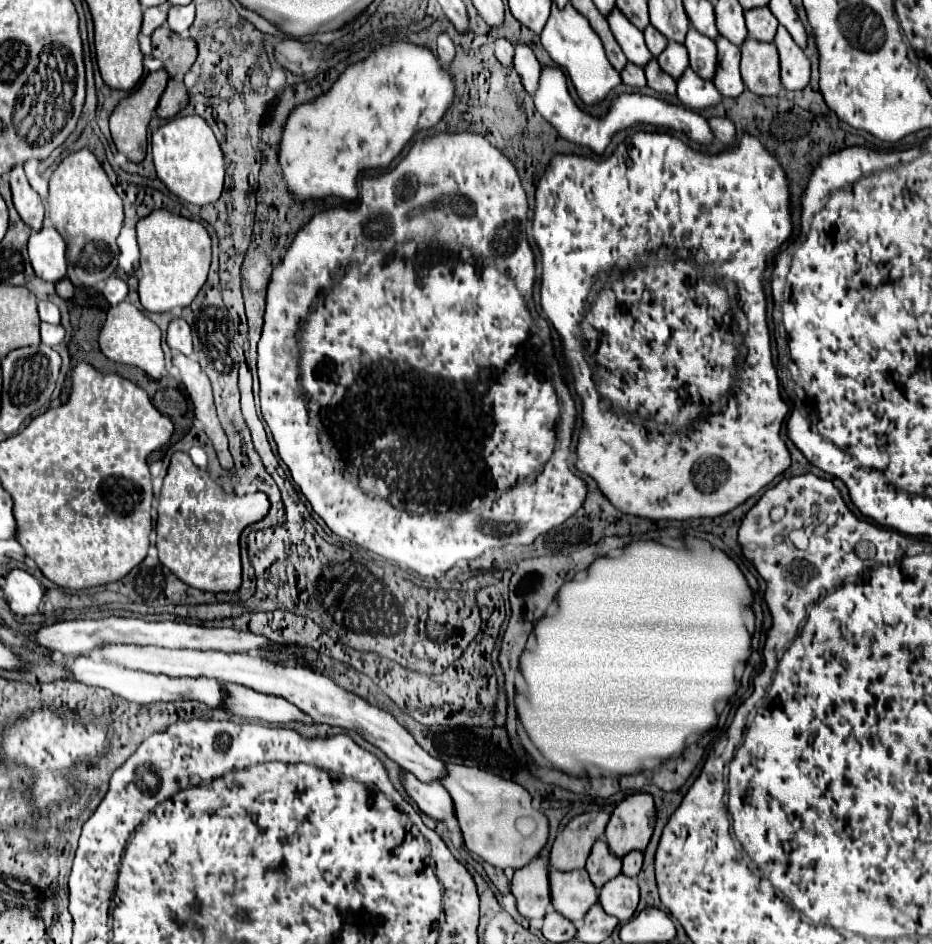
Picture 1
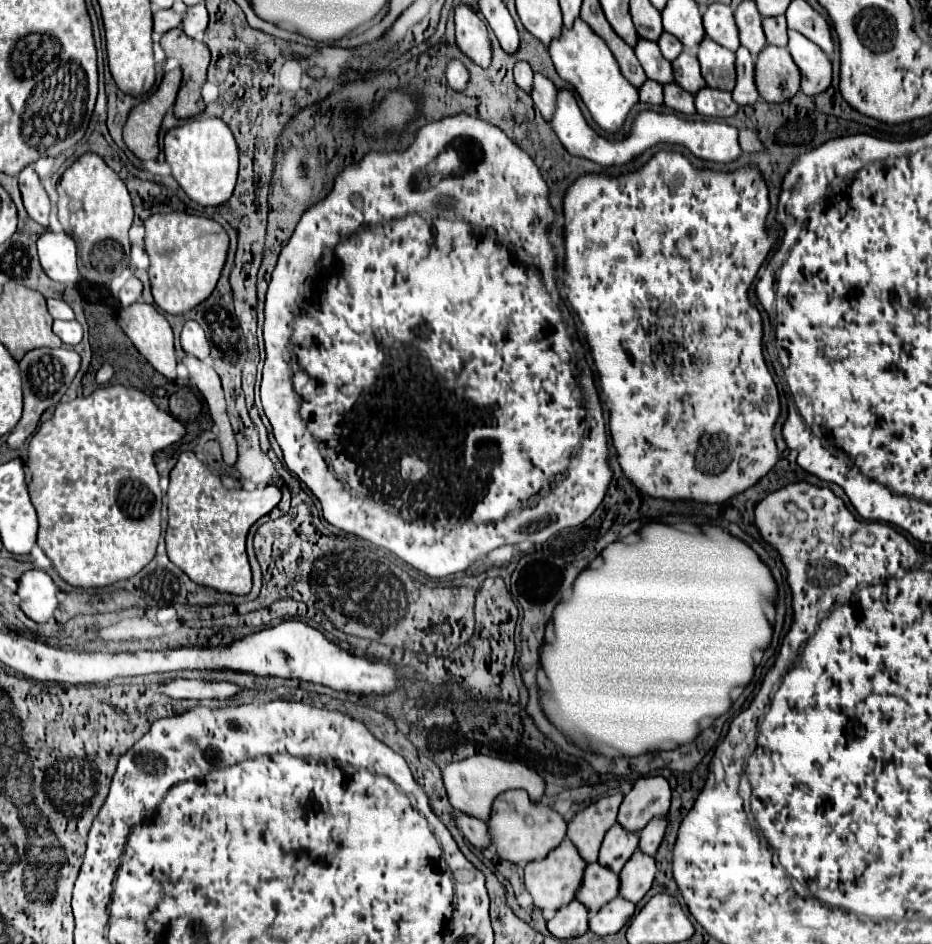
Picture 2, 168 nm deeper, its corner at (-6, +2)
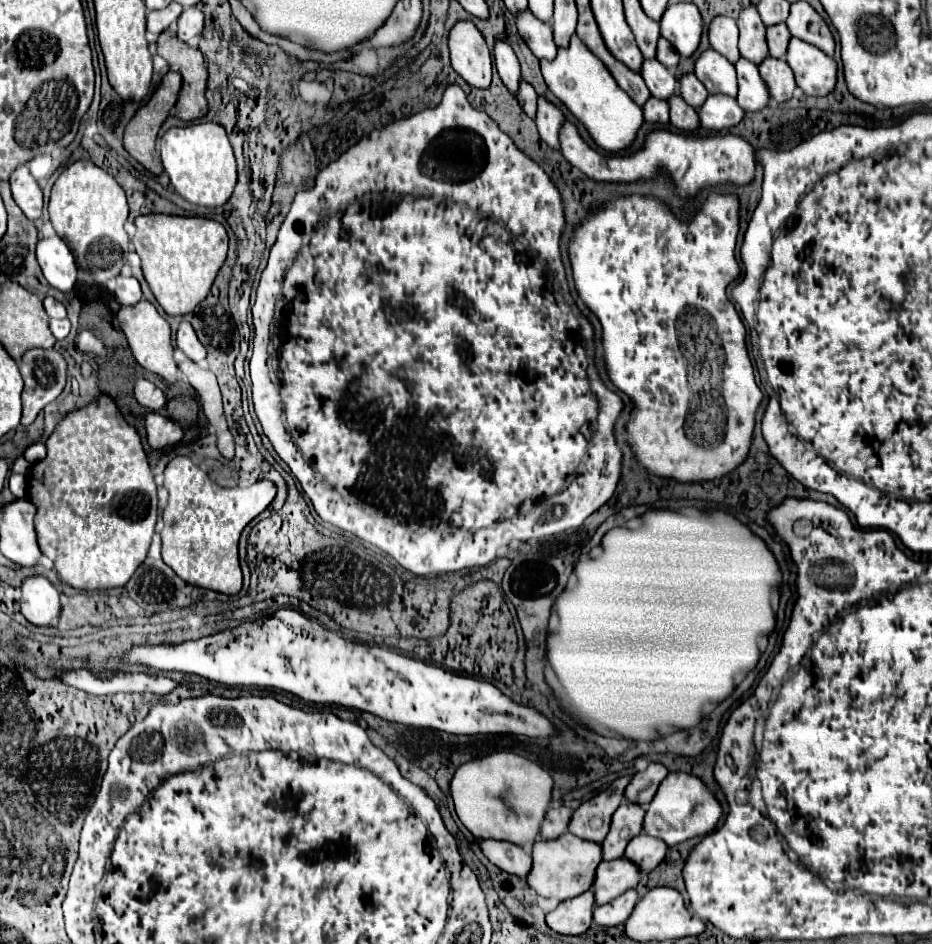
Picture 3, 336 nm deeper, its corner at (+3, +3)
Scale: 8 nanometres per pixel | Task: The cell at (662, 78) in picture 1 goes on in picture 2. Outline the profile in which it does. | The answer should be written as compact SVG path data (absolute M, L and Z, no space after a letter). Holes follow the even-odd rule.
M677 83L671 85L663 85L663 93L665 93L665 105L677 113L685 113L685 115L695 115L695 105L693 105L693 95L683 91Z

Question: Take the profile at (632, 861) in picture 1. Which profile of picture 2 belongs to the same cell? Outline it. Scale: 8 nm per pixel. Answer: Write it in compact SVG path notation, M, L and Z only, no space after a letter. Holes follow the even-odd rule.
M655 817L655 821L651 821L645 829L641 829L641 841L639 841L639 849L643 853L649 853L649 855L655 855L655 851L659 849L663 837L665 837L665 831L669 827L669 817Z

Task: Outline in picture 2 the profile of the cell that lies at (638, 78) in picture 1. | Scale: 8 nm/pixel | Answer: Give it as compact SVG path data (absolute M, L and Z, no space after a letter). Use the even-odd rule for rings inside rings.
M645 81L645 85L639 89L641 103L647 105L663 105L663 87L655 81Z

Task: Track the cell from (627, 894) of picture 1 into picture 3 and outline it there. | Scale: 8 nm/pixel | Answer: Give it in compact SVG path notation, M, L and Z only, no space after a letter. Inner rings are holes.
M642 834L642 836L636 836L630 840L624 858L634 862L642 874L648 874L662 862L666 850L668 850L666 844L660 844L658 840L652 840L650 836Z

